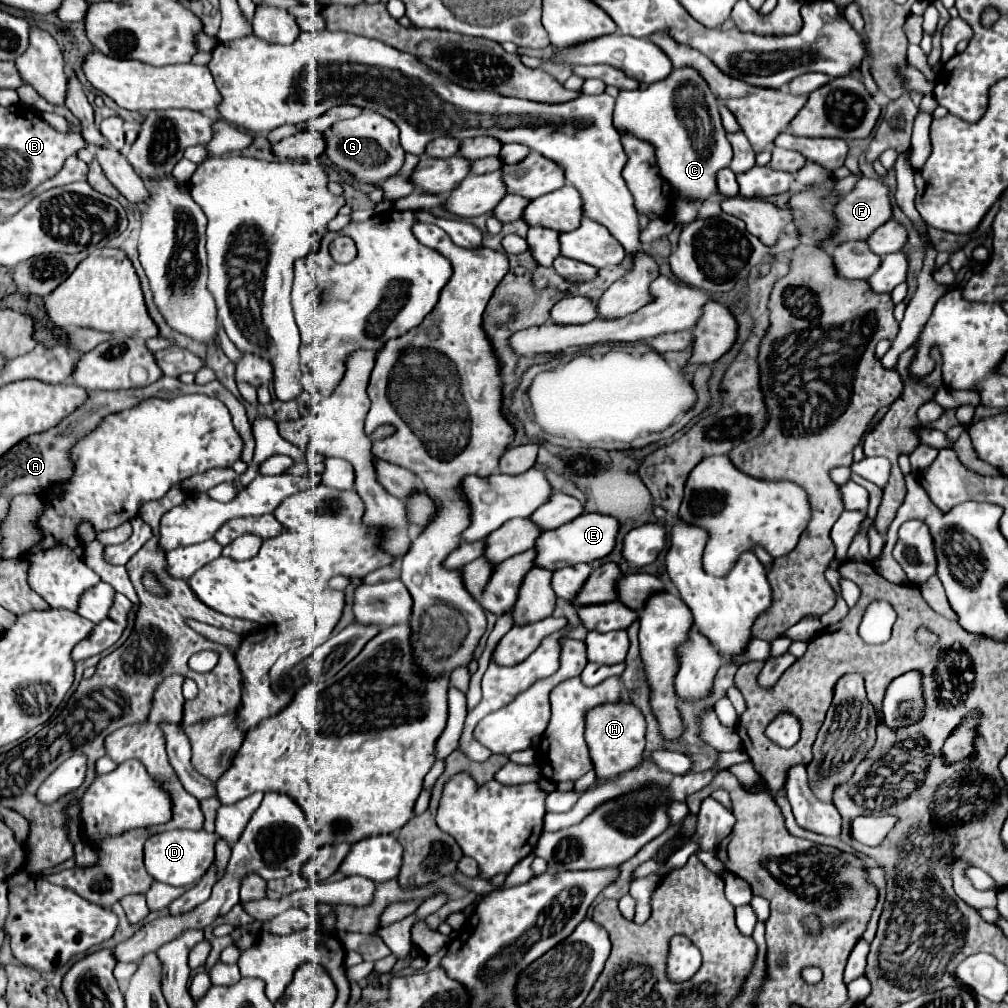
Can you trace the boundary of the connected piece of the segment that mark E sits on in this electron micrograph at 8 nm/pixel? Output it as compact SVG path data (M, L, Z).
M582 513L578 515L578 519L572 519L570 523L564 523L558 529L542 531L542 533L544 535L538 537L538 543L534 543L534 551L536 551L534 565L546 567L548 571L556 571L576 563L590 563L594 559L606 557L614 549L618 521L614 517L600 515L600 513Z

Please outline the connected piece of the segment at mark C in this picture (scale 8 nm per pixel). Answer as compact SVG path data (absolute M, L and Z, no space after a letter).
M690 67L674 69L668 79L652 83L646 89L620 91L614 107L614 127L630 131L656 147L660 173L678 191L680 199L706 201L718 191L716 173L732 161L732 147L720 123L716 97Z

